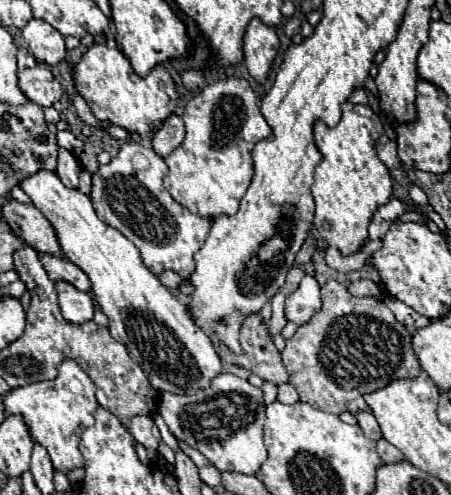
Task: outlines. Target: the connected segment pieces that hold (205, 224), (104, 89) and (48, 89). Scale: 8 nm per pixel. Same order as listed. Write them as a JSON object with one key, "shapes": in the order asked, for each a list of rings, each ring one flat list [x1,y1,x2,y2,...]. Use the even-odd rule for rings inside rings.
{"shapes":[[[126,143,108,165,100,165,100,169,92,175,90,199,98,217,138,247,144,265,154,275,172,269,180,277,188,279,194,271,192,257,208,237,210,219,192,215,170,197,162,185,162,177,166,173,168,167,164,159,156,155,152,147]],[[94,43,86,49,82,59,72,67,74,83,78,93,84,97,88,107,98,119,110,121,126,129,128,133,150,133,158,129,168,115,174,113,178,91,172,77,162,65,156,65,146,77,140,77,130,67,130,61,120,49,108,49,106,45]],[[36,65,34,69,20,71,18,81,22,93,40,107,50,107,62,97,62,87,46,65]]]}

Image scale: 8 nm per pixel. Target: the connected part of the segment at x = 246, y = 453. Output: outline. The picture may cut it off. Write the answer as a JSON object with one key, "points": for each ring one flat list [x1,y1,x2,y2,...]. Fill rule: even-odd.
{"points":[[220,373,212,379,212,385,196,395,158,395,158,413,176,439,186,441,198,449,220,471,238,471,244,475,256,475,266,461,266,447,262,441,262,429,266,421,266,403,262,389,238,379,232,373]]}

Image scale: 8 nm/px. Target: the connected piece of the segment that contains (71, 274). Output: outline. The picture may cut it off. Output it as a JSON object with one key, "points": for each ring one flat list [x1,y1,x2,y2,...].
{"points":[[46,253,44,255,44,269,52,281,62,279,62,281,72,283,80,291,90,291,90,281,88,281,86,273,64,257,56,257,56,255]]}

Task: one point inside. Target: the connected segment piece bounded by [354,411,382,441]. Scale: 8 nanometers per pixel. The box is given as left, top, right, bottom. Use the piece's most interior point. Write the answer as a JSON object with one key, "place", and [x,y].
{"place":[366,420]}

